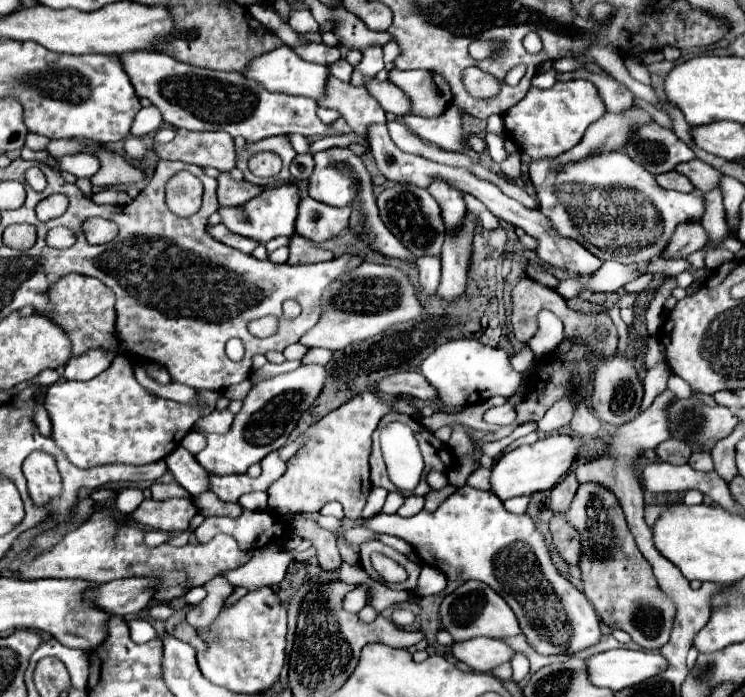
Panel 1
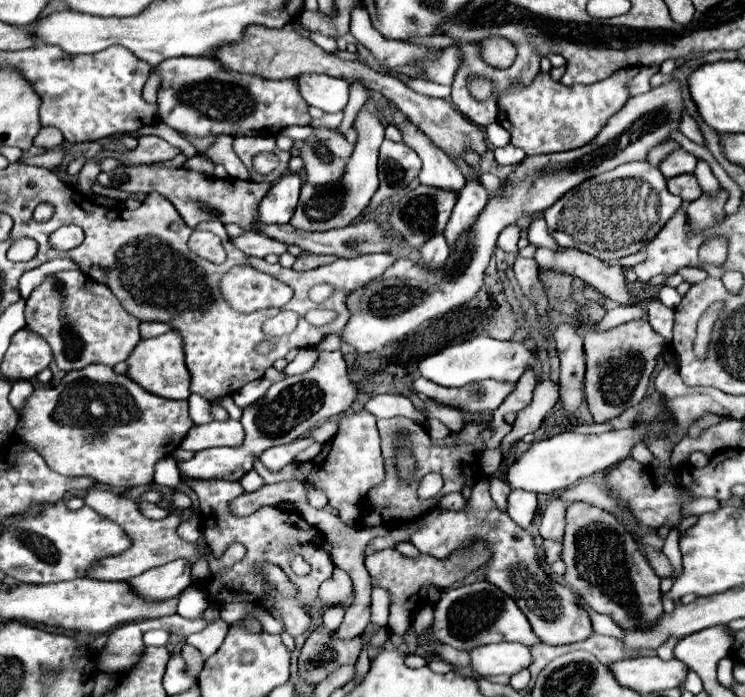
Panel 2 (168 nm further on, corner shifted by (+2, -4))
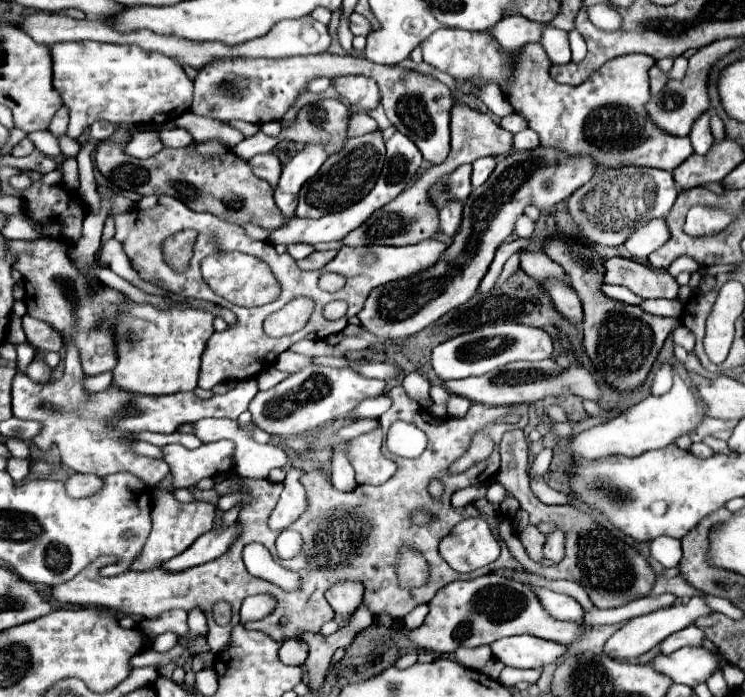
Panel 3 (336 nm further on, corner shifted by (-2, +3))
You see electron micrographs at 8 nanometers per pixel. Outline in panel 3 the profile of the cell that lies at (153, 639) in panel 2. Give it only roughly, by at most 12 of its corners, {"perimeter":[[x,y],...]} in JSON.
{"perimeter":[[175,633],[155,637],[155,651],[169,651],[177,643]]}

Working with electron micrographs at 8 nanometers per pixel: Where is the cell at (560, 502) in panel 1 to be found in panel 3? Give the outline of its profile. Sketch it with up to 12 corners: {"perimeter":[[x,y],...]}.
{"perimeter":[[555,529],[545,543],[545,559],[563,559],[565,537]]}

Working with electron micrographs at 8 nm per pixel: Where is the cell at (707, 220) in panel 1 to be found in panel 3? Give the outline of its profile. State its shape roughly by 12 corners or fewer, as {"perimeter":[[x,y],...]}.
{"perimeter":[[709,111],[697,117],[687,135],[695,153],[707,153],[715,141]]}

